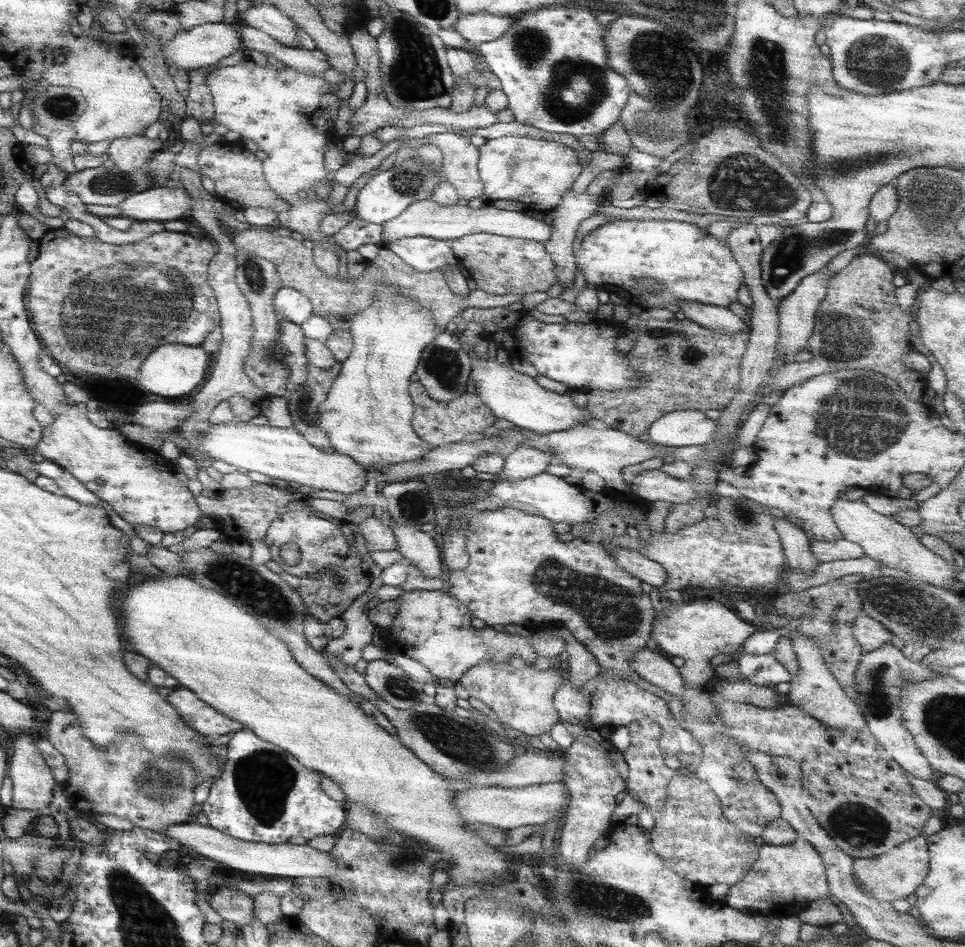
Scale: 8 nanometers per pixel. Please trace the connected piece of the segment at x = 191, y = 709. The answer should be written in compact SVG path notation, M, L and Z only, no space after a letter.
M187 688L172 692L165 700L180 713L181 719L185 720L190 728L193 728L197 734L200 733L200 736L233 734L242 729L242 724L238 721L214 710Z

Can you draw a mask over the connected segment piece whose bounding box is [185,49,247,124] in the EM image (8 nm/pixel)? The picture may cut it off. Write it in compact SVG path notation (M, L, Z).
M243 49L222 58L219 62L206 67L187 70L189 77L189 94L185 97L185 114L197 120L199 124L209 123L214 117L213 98L207 87L207 74L220 67L234 66L247 58Z

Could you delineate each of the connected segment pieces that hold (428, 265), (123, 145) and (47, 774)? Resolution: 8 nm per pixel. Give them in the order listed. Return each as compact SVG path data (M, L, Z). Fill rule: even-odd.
M413 236L384 243L404 264L416 272L434 272L446 265L458 265L451 243L427 236Z
M130 136L114 140L107 150L110 160L114 160L122 172L130 173L142 168L155 154L166 145L156 144L154 140L144 136Z
M30 733L18 734L12 744L11 755L8 756L8 774L12 779L12 808L20 810L48 809L54 790L54 775L46 765Z

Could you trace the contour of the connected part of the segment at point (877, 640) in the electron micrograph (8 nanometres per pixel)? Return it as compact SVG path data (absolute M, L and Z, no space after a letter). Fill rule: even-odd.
M865 614L854 621L853 635L865 653L891 643L892 640L892 633L882 623Z

